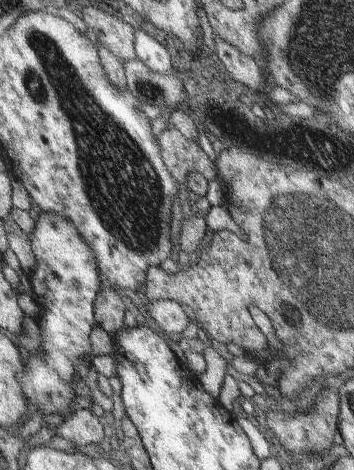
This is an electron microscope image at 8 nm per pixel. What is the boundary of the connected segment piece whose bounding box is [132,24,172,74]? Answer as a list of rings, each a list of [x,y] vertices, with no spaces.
[[[133,24],[133,47],[136,58],[151,72],[167,74],[172,68],[165,46]]]

